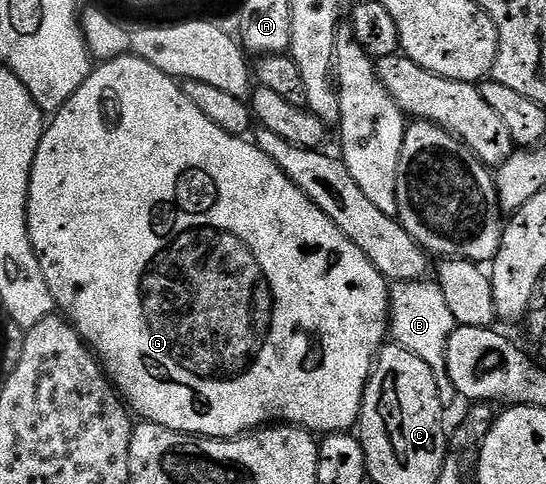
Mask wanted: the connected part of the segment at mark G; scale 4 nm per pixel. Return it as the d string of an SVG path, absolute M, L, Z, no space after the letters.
M133 55L117 57L108 63L102 63L91 72L90 78L83 83L76 95L70 97L70 102L59 109L57 113L49 118L46 132L40 139L40 147L36 151L36 159L32 163L32 175L30 176L30 190L28 191L28 235L32 247L36 251L36 259L40 263L40 271L44 271L44 279L54 296L55 306L60 310L61 316L73 324L74 329L82 336L82 340L90 346L96 354L99 362L104 366L104 372L110 378L115 389L118 390L123 401L135 414L139 413L142 421L154 421L158 425L168 427L172 431L181 433L192 433L196 437L240 437L253 433L255 429L269 426L271 423L285 423L297 425L309 429L315 435L329 435L331 433L344 433L353 430L362 416L362 400L366 391L366 385L370 381L370 375L374 372L374 362L378 360L384 342L388 337L388 322L390 320L390 285L385 277L356 243L280 171L280 167L264 151L258 149L253 140L246 137L233 137L228 131L220 131L188 95L184 95L181 84L177 80L170 80L165 73L158 72L144 59Z

